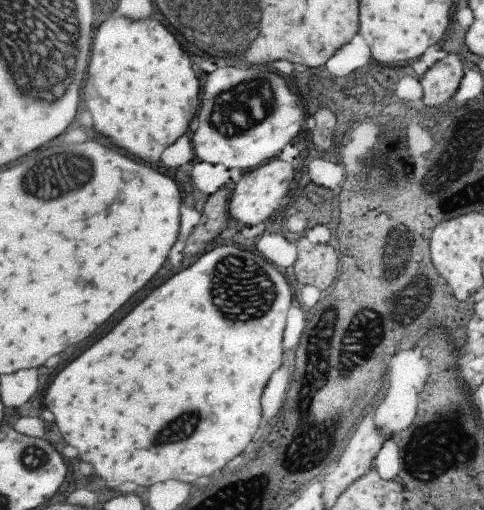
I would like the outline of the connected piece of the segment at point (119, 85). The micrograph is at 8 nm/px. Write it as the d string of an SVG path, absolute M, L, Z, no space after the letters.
M125 16L105 20L95 34L95 56L91 56L91 76L83 94L89 112L95 120L95 130L107 136L115 146L127 150L149 164L159 162L161 154L175 144L201 108L201 82L193 70L191 58L185 54L175 34L157 20L127 20Z

